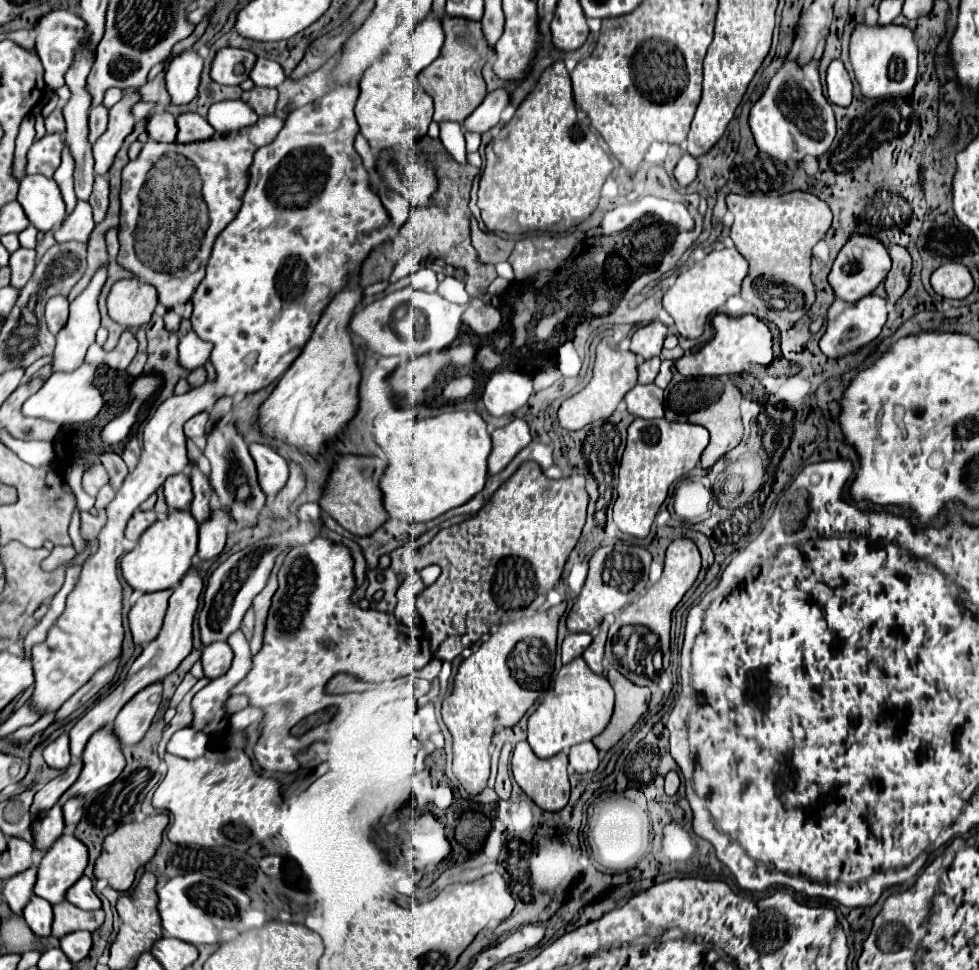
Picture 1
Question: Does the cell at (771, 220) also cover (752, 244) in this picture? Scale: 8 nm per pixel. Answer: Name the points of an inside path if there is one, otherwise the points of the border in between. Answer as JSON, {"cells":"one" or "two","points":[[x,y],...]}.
{"cells":"one","points":[[760,232]]}

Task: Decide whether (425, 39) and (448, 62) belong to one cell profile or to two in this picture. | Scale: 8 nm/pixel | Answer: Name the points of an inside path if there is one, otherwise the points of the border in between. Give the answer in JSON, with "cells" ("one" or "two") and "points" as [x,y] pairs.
{"cells":"two","points":[[420,72],[425,70],[426,66],[435,62],[436,58],[440,55],[440,50],[443,49],[444,31],[441,21]]}

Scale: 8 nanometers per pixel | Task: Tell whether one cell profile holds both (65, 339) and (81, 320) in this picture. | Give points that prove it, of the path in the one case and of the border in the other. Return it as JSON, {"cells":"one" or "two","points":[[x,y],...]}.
{"cells":"one","points":[[79,336]]}

